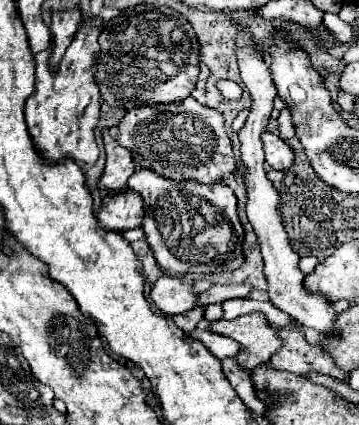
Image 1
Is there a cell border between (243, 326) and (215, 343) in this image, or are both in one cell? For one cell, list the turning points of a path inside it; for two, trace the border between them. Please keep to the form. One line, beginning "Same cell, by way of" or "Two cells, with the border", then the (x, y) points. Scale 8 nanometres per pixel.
Two cells, with the border (210, 329), (217, 334), (221, 334), (221, 336), (228, 336), (236, 340), (241, 345), (241, 351), (236, 359)

